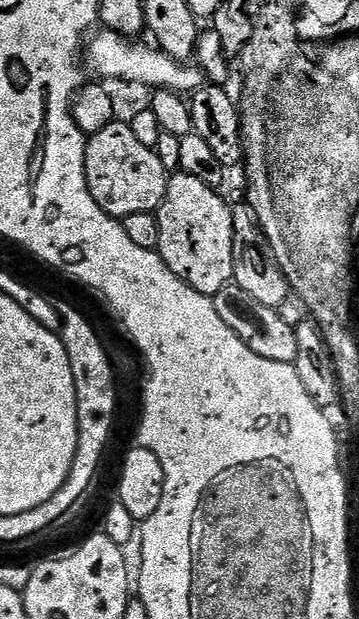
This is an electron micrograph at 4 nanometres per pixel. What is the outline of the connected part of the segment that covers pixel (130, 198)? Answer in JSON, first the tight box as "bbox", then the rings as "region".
{"bbox":[84,122,170,218],"region":[[[113,122],[91,133],[84,145],[84,169],[94,202],[113,218],[155,213],[168,192],[170,172],[159,160],[157,149],[138,142],[131,124]]]}

